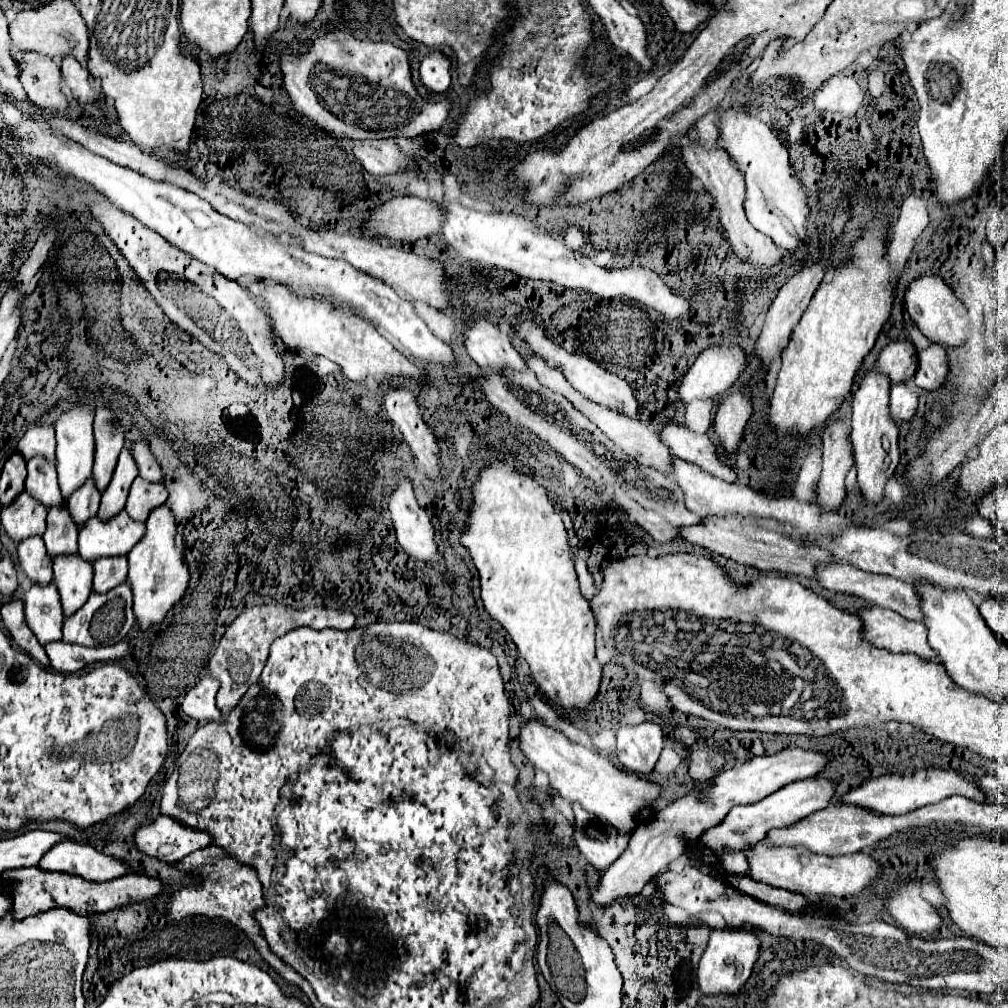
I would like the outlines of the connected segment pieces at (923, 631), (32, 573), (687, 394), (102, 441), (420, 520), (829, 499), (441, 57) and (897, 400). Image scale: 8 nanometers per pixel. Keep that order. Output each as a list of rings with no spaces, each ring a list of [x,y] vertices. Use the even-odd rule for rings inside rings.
[[[876,605],[862,611],[860,619],[866,627],[864,639],[880,649],[888,649],[892,653],[914,653],[924,659],[938,657],[938,653],[928,645],[928,629],[920,621],[904,619],[896,611]]]
[[[28,537],[18,545],[18,565],[32,583],[52,583],[52,559],[44,551],[42,537]]]
[[[708,347],[680,377],[678,395],[684,403],[722,395],[746,367],[746,353],[738,347]]]
[[[98,409],[94,415],[94,467],[92,467],[92,481],[96,489],[102,493],[114,473],[118,455],[124,447],[124,433],[120,427],[112,425],[114,415],[106,409]]]
[[[402,481],[396,491],[390,495],[390,515],[392,515],[392,521],[394,521],[394,531],[396,531],[396,537],[398,537],[398,543],[400,547],[410,555],[410,557],[416,557],[418,561],[424,561],[428,563],[430,567],[434,567],[436,571],[440,571],[442,575],[446,575],[448,567],[444,563],[444,553],[440,551],[438,543],[434,541],[436,537],[436,529],[432,525],[432,521],[428,519],[426,511],[418,505],[414,493],[412,493],[412,485],[408,481]]]
[[[834,421],[822,435],[822,475],[816,487],[816,503],[824,513],[838,513],[844,499],[844,479],[852,467],[852,447],[848,443],[848,423]]]
[[[428,51],[420,63],[422,83],[434,91],[442,93],[450,85],[450,59],[442,51]]]
[[[904,383],[892,385],[888,407],[890,407],[890,417],[896,423],[908,421],[916,413],[916,405],[918,405],[918,395],[914,391],[910,391]]]

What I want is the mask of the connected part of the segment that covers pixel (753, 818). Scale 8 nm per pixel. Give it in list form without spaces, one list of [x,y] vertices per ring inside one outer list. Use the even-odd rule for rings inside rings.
[[[812,777],[812,779],[788,783],[782,789],[774,791],[772,795],[764,797],[758,803],[736,805],[734,809],[730,809],[730,813],[724,817],[722,823],[718,823],[716,827],[710,827],[708,831],[704,831],[698,837],[698,847],[706,847],[718,857],[718,863],[712,865],[712,869],[716,869],[718,865],[722,865],[722,855],[724,853],[728,853],[728,851],[744,851],[744,847],[754,845],[756,841],[760,841],[766,835],[766,831],[770,831],[774,827],[788,827],[788,825],[812,815],[814,811],[824,809],[830,803],[832,795],[834,795],[832,783],[822,779],[822,777]]]

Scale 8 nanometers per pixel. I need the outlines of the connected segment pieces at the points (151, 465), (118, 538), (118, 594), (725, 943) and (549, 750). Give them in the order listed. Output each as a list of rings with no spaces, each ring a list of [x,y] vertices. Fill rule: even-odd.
[[[134,443],[134,445],[130,447],[130,451],[132,451],[132,457],[134,457],[134,461],[136,461],[138,475],[140,475],[142,479],[146,479],[146,481],[162,481],[162,471],[160,471],[156,459],[152,457],[152,453],[150,453],[150,449],[148,449],[146,445]]]
[[[126,511],[112,517],[110,521],[100,521],[98,517],[92,517],[80,529],[78,555],[90,563],[100,557],[128,555],[130,549],[144,537],[144,531],[146,525],[128,519]]]
[[[122,583],[120,587],[104,595],[92,593],[84,607],[80,607],[72,617],[66,617],[62,633],[64,633],[66,643],[84,645],[84,647],[108,647],[108,645],[116,645],[118,641],[122,641],[132,629],[134,621],[136,617],[132,613],[132,591],[128,583]]]
[[[720,929],[712,931],[708,947],[700,959],[698,967],[698,989],[704,997],[710,995],[736,995],[746,979],[752,973],[752,965],[758,959],[758,949],[760,941],[750,933],[750,931],[730,931],[730,929]]]
[[[532,717],[524,721],[518,733],[518,741],[528,761],[550,777],[550,787],[554,791],[572,803],[580,803],[592,815],[604,815],[624,835],[636,829],[636,815],[646,807],[652,809],[654,801],[662,795],[662,785],[616,767],[608,757],[570,741],[564,733],[550,727],[544,719]]]

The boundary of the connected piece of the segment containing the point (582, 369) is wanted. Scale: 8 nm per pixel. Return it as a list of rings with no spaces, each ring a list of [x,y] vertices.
[[[530,323],[528,329],[518,331],[518,339],[514,339],[514,345],[518,345],[520,339],[524,339],[534,353],[546,357],[546,359],[548,359],[548,365],[560,369],[560,371],[566,375],[566,379],[572,383],[572,387],[574,387],[576,391],[580,391],[584,397],[588,397],[590,401],[594,401],[594,403],[598,403],[598,405],[602,405],[602,407],[608,407],[608,409],[612,409],[612,411],[624,413],[624,415],[628,415],[628,417],[634,417],[634,419],[638,417],[638,413],[640,413],[638,401],[634,399],[632,389],[630,389],[630,385],[628,385],[624,379],[620,379],[620,377],[616,377],[614,373],[602,369],[596,361],[592,361],[592,359],[588,359],[588,357],[584,357],[584,355],[574,355],[574,353],[564,351],[564,349],[558,347],[552,339],[548,339],[546,333],[544,333],[536,323]]]

